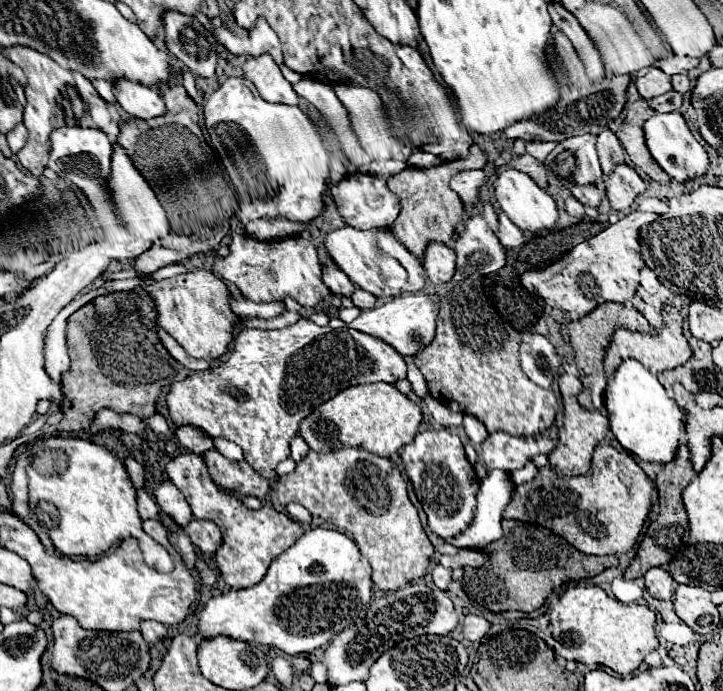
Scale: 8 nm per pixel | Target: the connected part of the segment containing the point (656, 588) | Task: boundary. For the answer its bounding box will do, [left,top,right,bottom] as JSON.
[645,567,677,599]

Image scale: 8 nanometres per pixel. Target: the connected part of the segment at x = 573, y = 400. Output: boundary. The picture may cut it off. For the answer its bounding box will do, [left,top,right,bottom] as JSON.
[549,373,609,477]

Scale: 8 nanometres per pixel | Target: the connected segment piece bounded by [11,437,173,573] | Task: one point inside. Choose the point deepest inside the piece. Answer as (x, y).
(97, 503)

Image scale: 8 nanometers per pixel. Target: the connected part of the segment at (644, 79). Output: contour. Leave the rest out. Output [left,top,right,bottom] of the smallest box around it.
[635,67,673,99]

